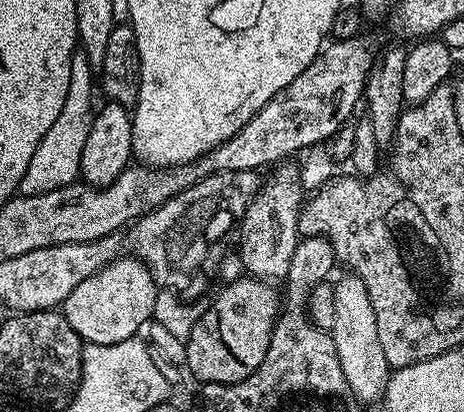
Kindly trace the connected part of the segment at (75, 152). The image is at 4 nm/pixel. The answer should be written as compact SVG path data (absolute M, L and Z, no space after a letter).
M74 53L71 60L71 85L67 87L67 100L63 100L63 109L59 117L43 140L39 140L39 148L35 148L35 156L31 156L31 164L27 164L27 172L21 181L21 194L42 194L55 192L55 188L70 186L78 181L83 160L83 147L87 144L87 135L91 133L91 124L95 113L93 106L93 90L95 94L95 70L89 65L84 54Z

